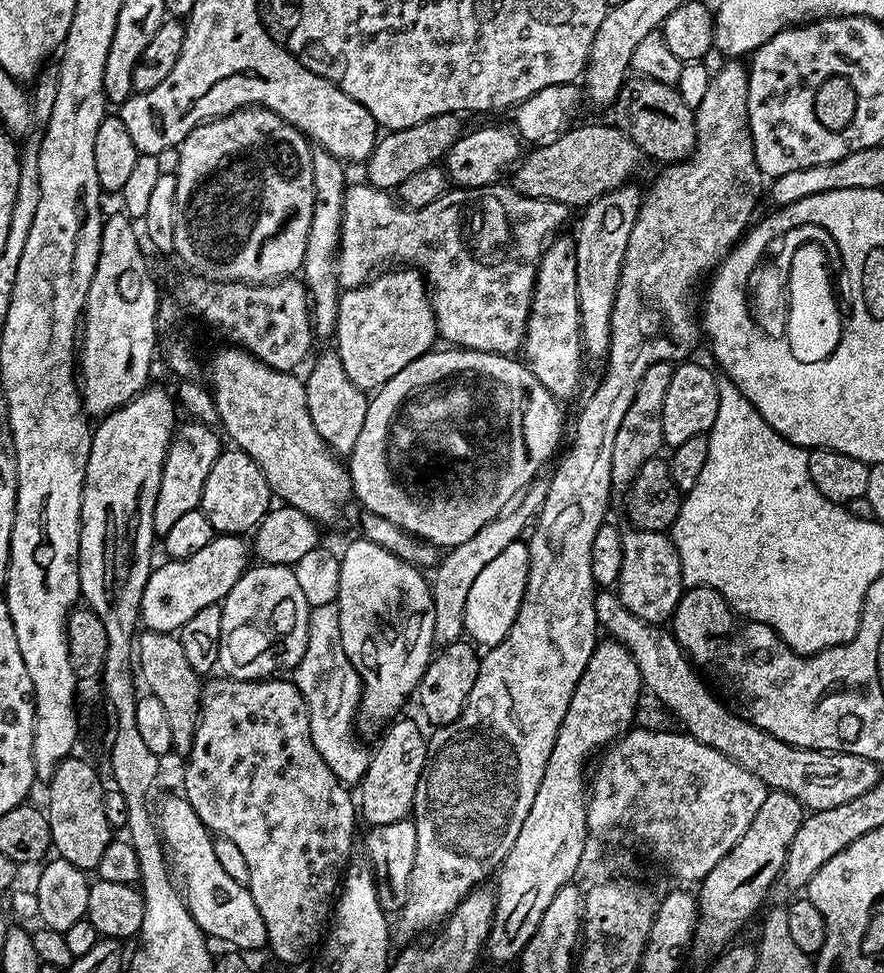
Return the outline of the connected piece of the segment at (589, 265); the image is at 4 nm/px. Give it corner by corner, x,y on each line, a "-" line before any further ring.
629,182
622,188
615,188
599,196
583,209
580,225
574,231
574,255
578,270
578,302
580,303
580,342
585,357
592,360
607,361
610,350
610,322
612,307
616,301
616,291
620,285
620,271
624,265
626,246
630,242
630,230
634,230
634,222
640,213
642,192
635,188
635,183

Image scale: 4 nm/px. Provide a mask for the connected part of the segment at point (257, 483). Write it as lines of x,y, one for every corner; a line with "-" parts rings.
221,451
214,466
210,466
210,474
206,474
206,486
202,490
199,511
206,514
213,533
239,536
251,533
264,519
274,497
260,467
246,453
231,451

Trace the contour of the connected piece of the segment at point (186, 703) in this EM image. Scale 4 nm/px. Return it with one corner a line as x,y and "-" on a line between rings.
141,631
134,644
134,660
142,684
144,679
144,688
162,702
173,739
171,751
186,754
192,748
194,730
200,717
201,673
195,672
190,662
186,662
180,637
171,632

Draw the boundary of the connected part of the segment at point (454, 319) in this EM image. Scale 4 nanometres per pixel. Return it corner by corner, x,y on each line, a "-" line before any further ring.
367,182
360,185
349,183
344,189
344,205
342,206
342,226
340,227
340,250
338,253
338,283
341,289
356,288
369,279
388,259
393,256
401,260
401,265
411,266
419,270
425,281
430,285
430,299
432,309
436,315
436,330
441,341
452,346
470,348
473,352
498,352
501,354
516,354
521,351
524,342
524,333
528,330
528,315
532,306
532,291
536,289
536,265
540,262
540,255
545,248
552,243
554,237
561,231
560,228
568,220
569,205
559,204
553,200
542,198
526,198
520,192
513,192
511,187
489,186
486,188
457,188
444,193
434,202
430,202
428,208
405,208
395,199
392,200
387,191
382,188
374,188

